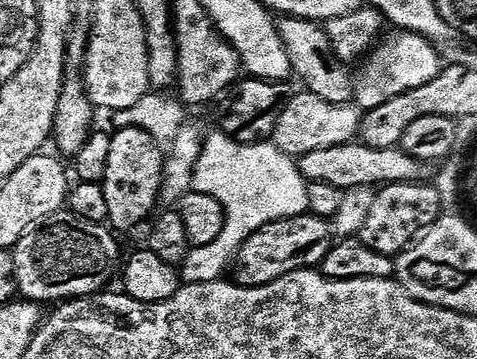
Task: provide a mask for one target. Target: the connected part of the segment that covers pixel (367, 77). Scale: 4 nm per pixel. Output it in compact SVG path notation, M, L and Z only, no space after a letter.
M393 32L387 38L378 41L369 51L360 63L361 71L356 71L353 79L353 102L362 111L379 108L379 104L387 104L387 100L395 100L395 96L403 96L403 92L411 92L411 88L423 88L423 84L431 84L431 80L435 80L435 76L443 69L443 61L433 47L436 45L422 34Z

